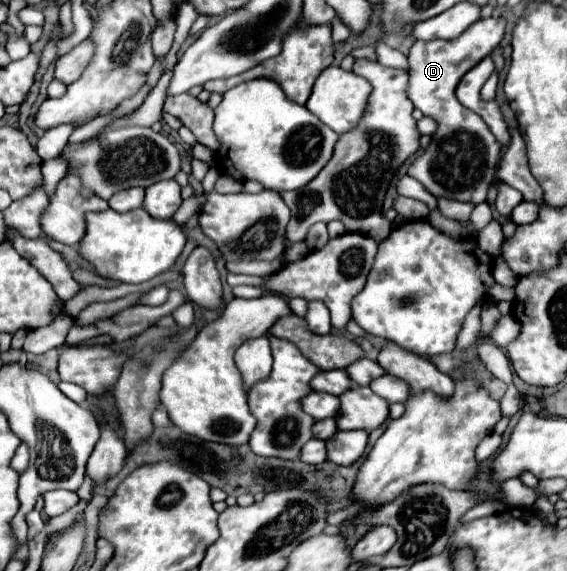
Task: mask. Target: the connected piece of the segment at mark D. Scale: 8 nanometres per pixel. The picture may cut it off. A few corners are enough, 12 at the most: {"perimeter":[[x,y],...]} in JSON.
{"perimeter":[[506,19],[416,41],[408,99],[438,123],[408,169],[434,197],[484,203],[502,145],[456,99]]}

